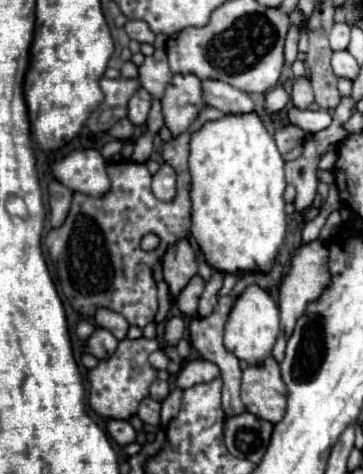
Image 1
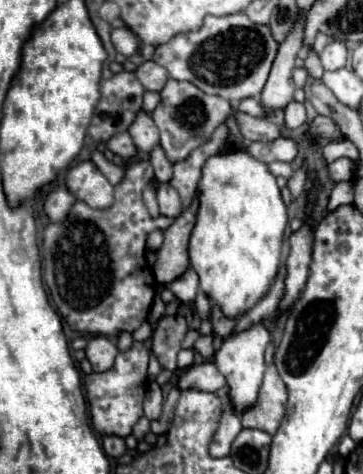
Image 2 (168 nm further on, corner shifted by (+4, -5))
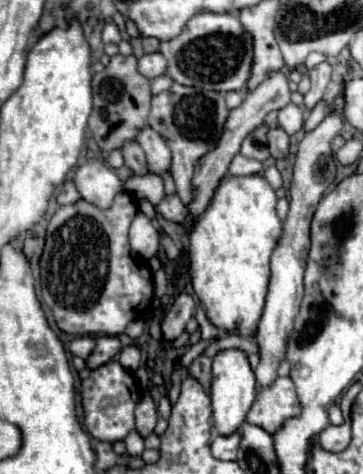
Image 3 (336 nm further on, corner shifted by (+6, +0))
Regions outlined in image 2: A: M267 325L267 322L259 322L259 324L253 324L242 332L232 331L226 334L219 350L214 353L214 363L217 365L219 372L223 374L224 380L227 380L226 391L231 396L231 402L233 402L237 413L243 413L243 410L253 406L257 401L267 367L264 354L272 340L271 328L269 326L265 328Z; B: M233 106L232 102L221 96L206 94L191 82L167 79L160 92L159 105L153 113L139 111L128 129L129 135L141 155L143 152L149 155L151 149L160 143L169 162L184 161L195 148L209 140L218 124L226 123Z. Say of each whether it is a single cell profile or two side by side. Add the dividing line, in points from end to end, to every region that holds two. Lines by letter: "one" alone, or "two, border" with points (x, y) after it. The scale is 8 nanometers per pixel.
A: one
B: two, border (150, 113), (150, 118), (158, 130), (160, 142)

